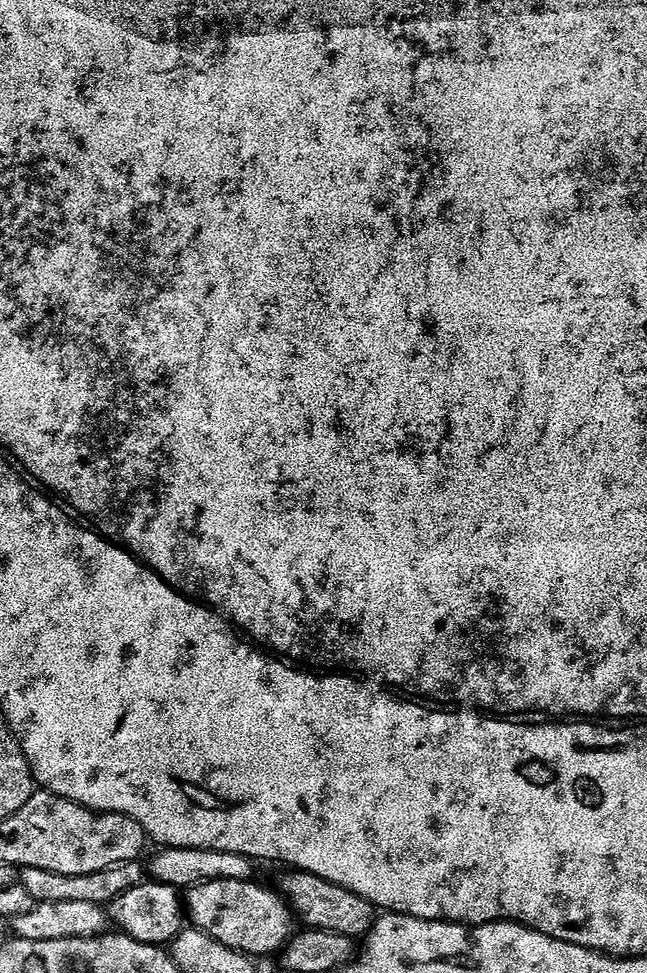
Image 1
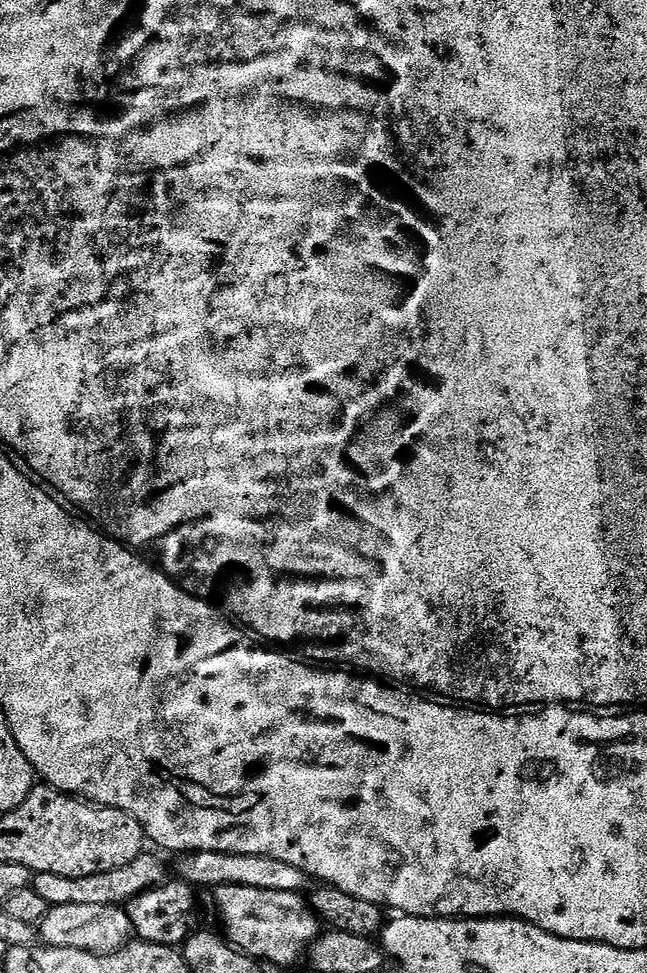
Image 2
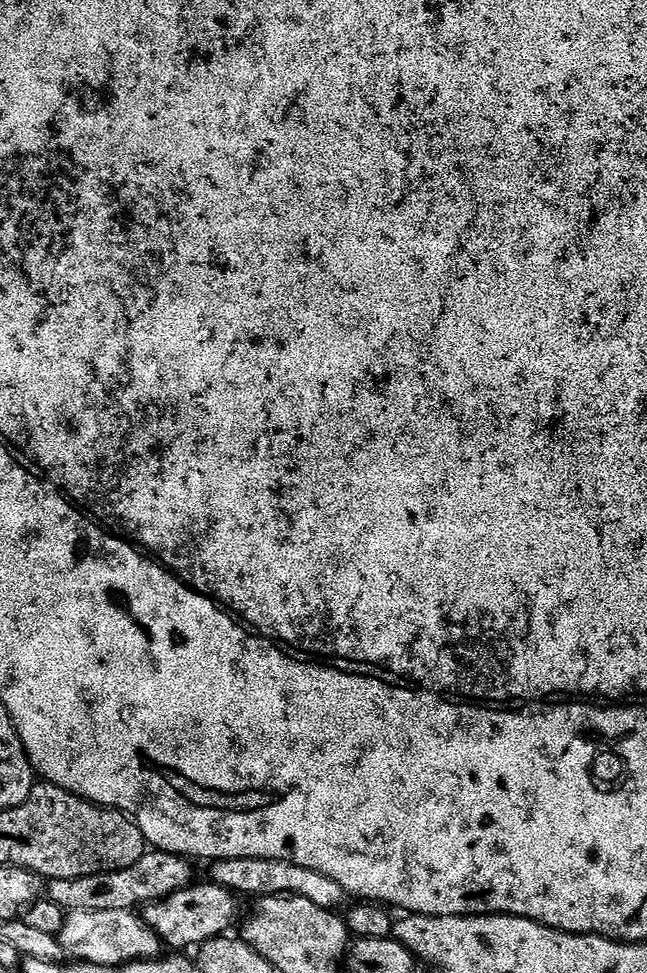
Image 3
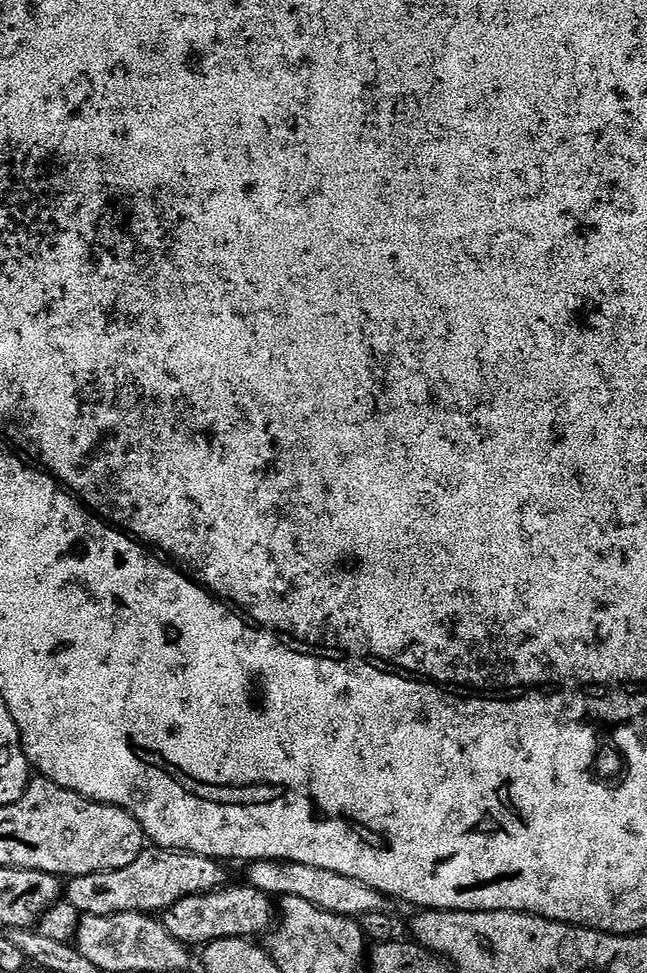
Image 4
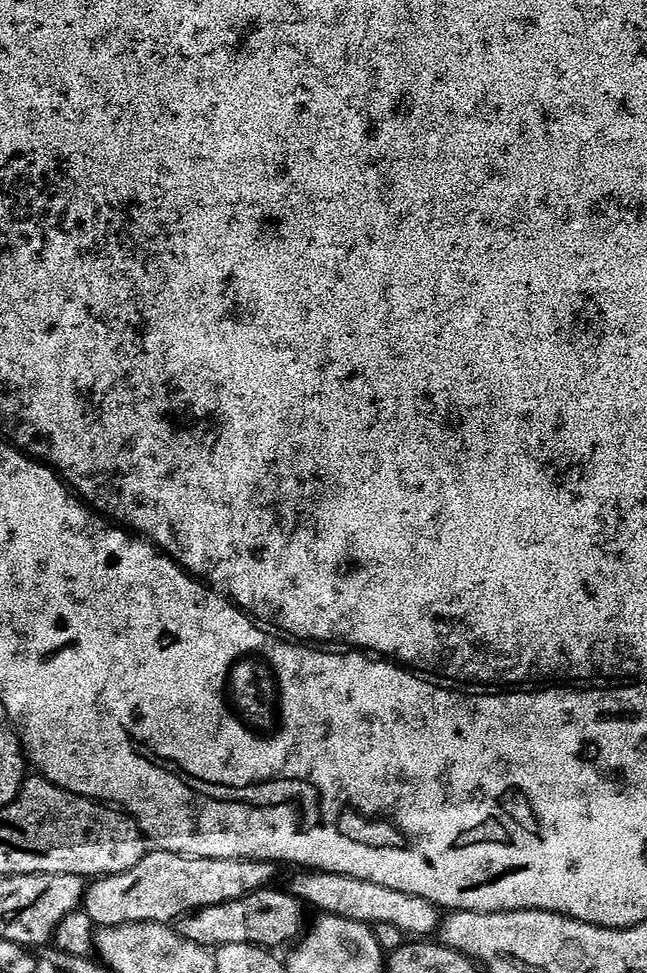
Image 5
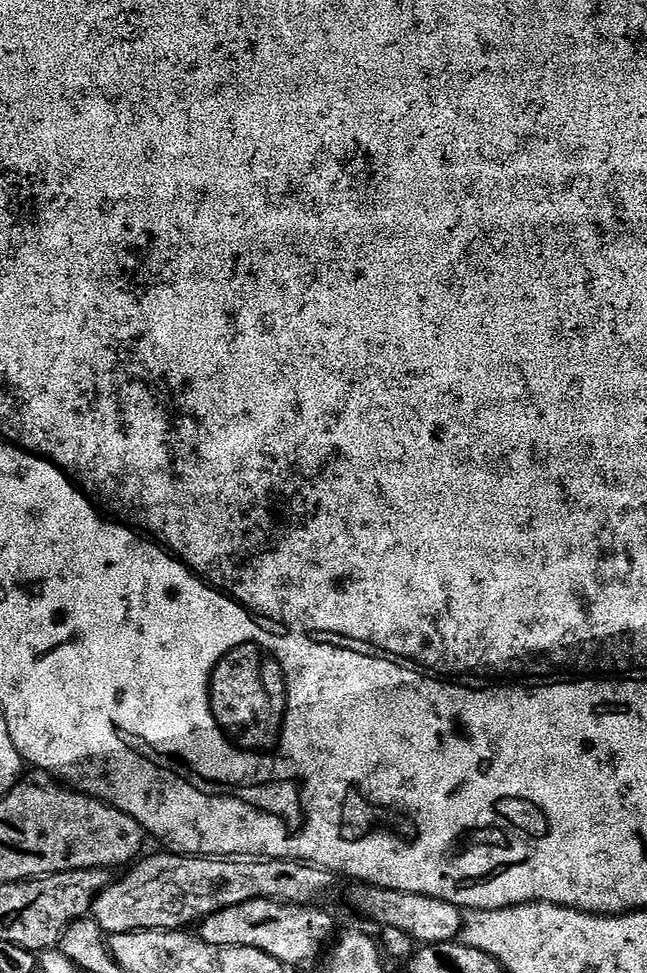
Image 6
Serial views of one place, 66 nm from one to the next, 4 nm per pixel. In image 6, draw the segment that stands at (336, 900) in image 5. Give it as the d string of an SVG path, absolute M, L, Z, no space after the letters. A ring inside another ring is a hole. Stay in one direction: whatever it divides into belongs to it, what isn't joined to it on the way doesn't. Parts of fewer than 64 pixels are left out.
M371 886L353 888L356 889L352 892L352 904L362 915L369 916L374 923L384 928L406 930L406 934L410 934L410 938L414 938L417 945L450 942L456 940L464 931L465 913L445 900Z

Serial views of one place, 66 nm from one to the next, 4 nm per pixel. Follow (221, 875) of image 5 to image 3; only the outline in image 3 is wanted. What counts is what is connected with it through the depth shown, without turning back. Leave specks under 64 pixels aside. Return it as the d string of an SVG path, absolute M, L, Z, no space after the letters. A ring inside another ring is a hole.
M145 851L134 866L126 870L99 872L82 878L62 878L47 885L47 899L58 902L65 913L74 910L136 910L155 900L165 900L170 894L189 887L193 883L191 859L175 856L169 852Z

